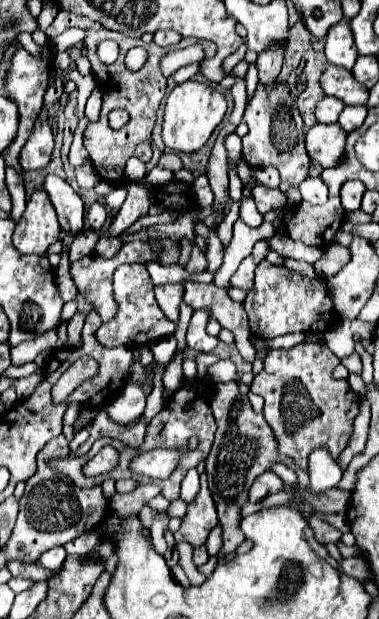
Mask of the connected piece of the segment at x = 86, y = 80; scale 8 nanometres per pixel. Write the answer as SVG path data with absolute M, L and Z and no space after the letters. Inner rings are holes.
M72 70L72 72L68 72L68 78L70 80L74 80L76 82L76 86L78 86L78 104L76 104L76 116L78 118L84 118L84 104L86 104L86 100L88 100L88 96L92 94L92 90L96 88L96 78L92 76L92 74L88 74L88 76L82 76L78 70Z

